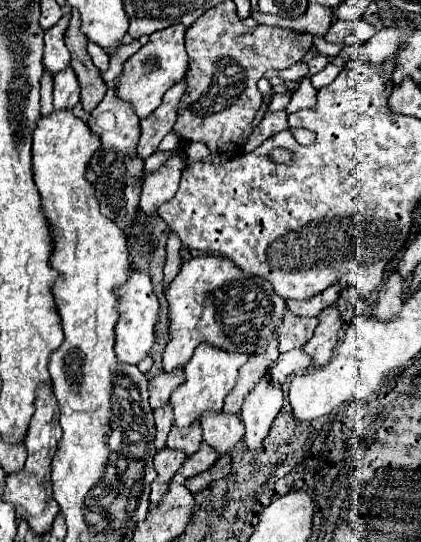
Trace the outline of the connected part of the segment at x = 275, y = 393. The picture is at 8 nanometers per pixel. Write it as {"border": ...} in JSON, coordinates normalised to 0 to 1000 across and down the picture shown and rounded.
{"border":[[[634,697],[601,716],[601,723],[582,734],[582,749],[572,753],[572,779],[582,786],[577,819],[610,834],[625,827],[625,812],[639,804],[639,782],[658,771],[658,753],[672,734],[667,712],[648,712]]]}

